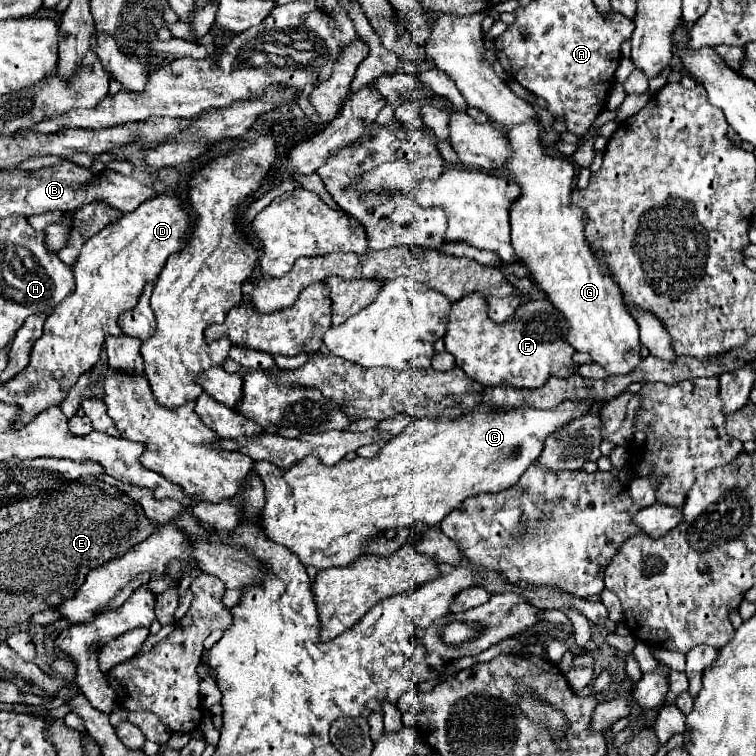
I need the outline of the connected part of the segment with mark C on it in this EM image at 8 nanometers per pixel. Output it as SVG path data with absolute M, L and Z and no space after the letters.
M567 401L551 411L523 409L523 417L515 417L515 411L493 413L487 405L479 405L479 409L469 411L459 419L413 419L413 423L393 441L387 441L373 459L343 459L333 467L325 467L319 459L307 457L289 469L279 469L277 465L259 461L255 463L255 473L265 485L265 507L261 509L257 523L267 539L287 547L305 567L313 565L321 571L347 565L363 555L367 541L381 531L379 525L385 525L385 529L405 529L415 523L439 527L443 517L457 509L467 497L499 493L513 487L521 473L539 457L543 441L553 435L557 427L585 415L587 407L589 405L583 401Z

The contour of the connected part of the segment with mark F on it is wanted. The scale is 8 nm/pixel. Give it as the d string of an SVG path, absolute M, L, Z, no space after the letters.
M473 293L453 303L449 315L447 315L447 333L445 333L445 349L455 355L457 365L471 377L473 381L479 381L485 387L493 385L509 385L515 389L537 389L541 387L549 377L569 377L575 369L573 353L575 349L563 341L563 315L551 305L549 299L537 299L527 301L519 305L519 309L513 313L513 317L505 323L493 323L487 315L487 303L483 295Z

